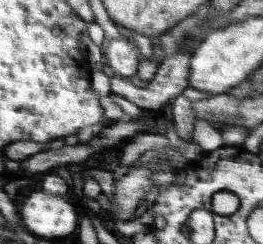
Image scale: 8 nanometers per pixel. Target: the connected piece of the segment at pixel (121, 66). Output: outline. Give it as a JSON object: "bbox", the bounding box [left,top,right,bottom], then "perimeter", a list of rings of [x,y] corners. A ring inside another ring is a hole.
{"bbox":[106,37,143,78],"perimeter":[[[131,37],[124,40],[112,40],[108,44],[106,58],[108,65],[114,71],[116,76],[129,78],[136,75],[138,70],[138,60],[143,55],[135,45]]]}

